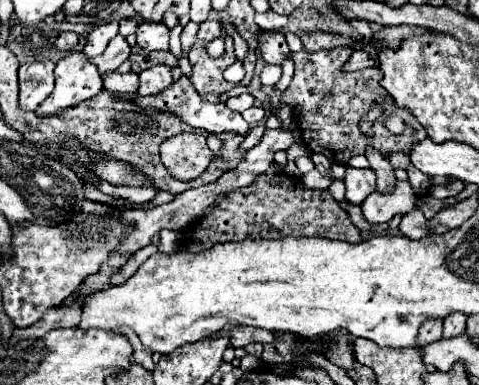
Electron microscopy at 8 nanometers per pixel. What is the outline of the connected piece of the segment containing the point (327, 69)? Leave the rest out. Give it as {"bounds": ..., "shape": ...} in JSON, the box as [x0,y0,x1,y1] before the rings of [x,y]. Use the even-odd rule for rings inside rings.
{"bounds":[281,47,427,165],"shape":[[[335,47],[331,51],[321,49],[315,53],[299,51],[293,55],[295,75],[285,95],[281,97],[281,103],[293,107],[293,113],[301,125],[305,145],[315,153],[323,153],[323,151],[333,155],[341,153],[341,157],[329,157],[329,159],[335,159],[343,165],[349,161],[349,157],[363,153],[365,145],[375,147],[383,155],[391,151],[409,153],[413,143],[427,137],[427,131],[419,125],[408,109],[396,107],[392,97],[387,95],[387,91],[380,85],[383,74],[378,67],[343,73],[341,65],[349,59],[349,55],[351,55],[349,47]],[[327,93],[331,93],[331,99],[325,99]],[[373,101],[379,101],[387,115],[383,115],[379,121],[373,123],[373,135],[365,135],[359,130],[359,121],[365,117],[365,113],[368,113]],[[391,113],[402,118],[405,123],[405,130],[401,135],[391,135],[383,125],[383,121]]]}

